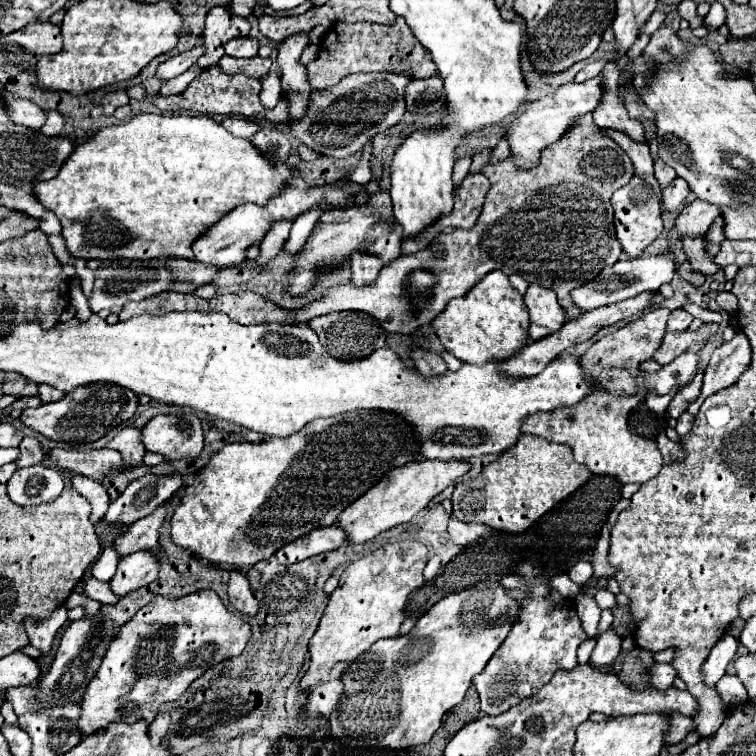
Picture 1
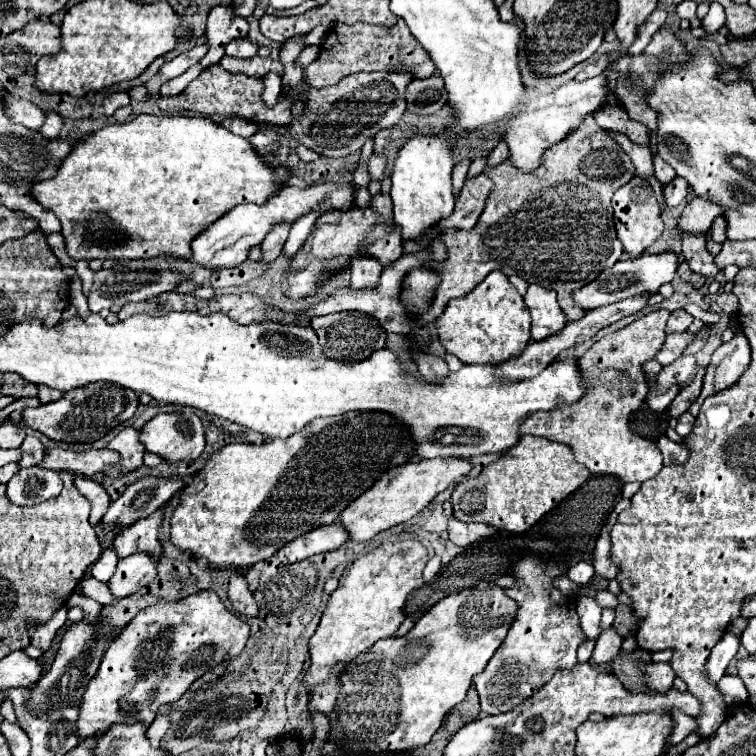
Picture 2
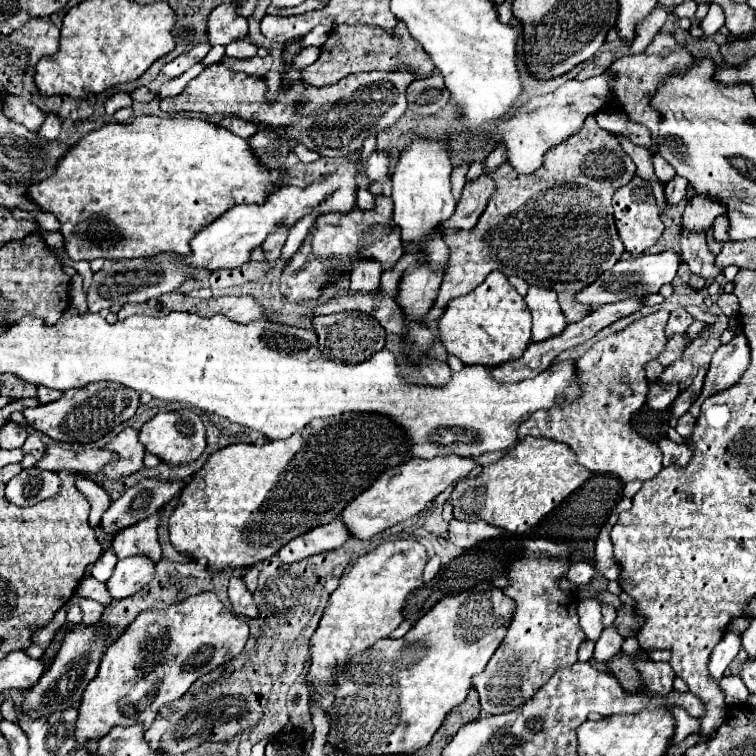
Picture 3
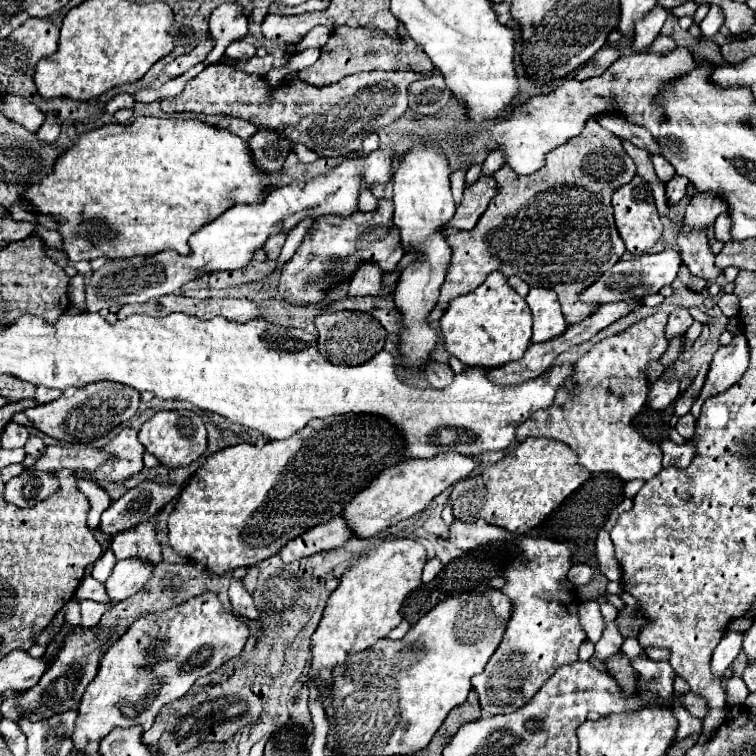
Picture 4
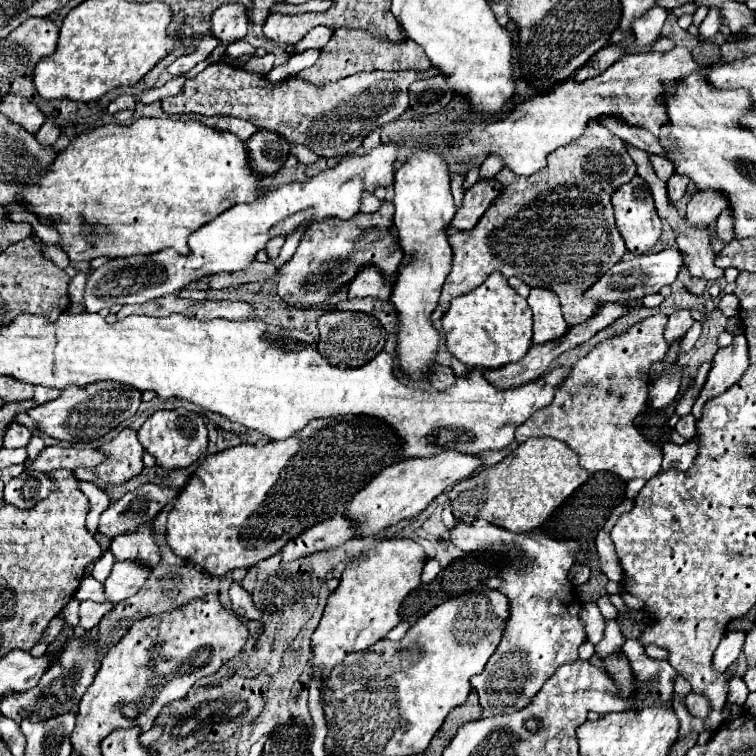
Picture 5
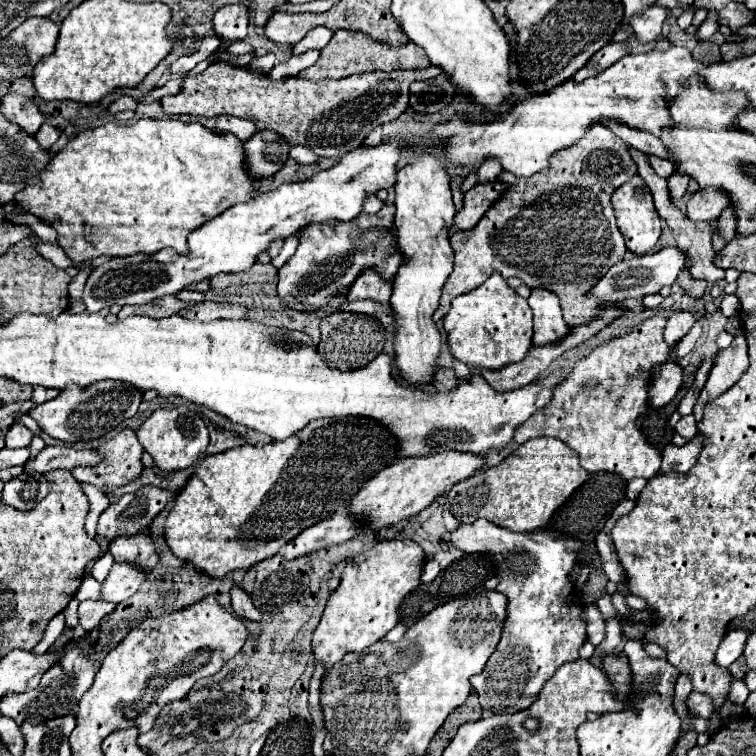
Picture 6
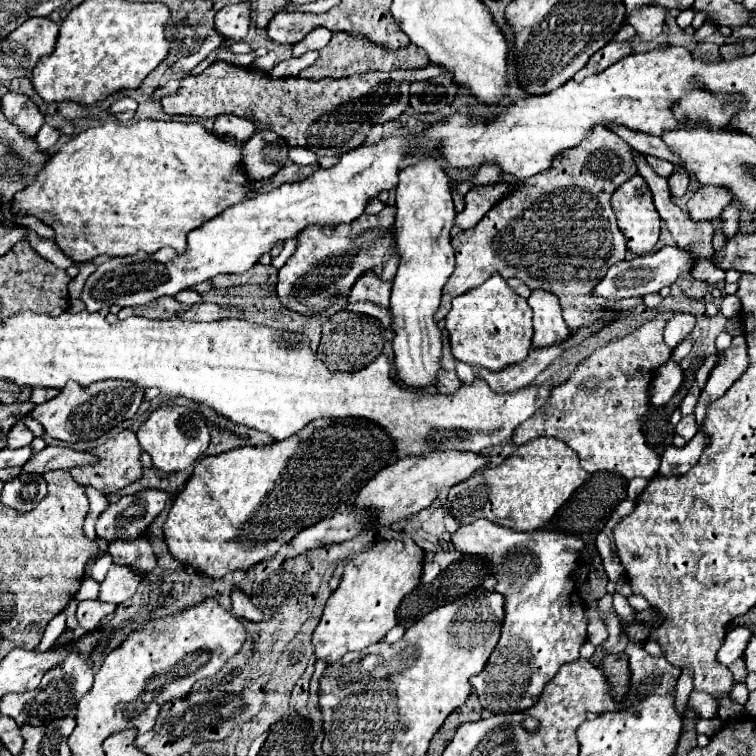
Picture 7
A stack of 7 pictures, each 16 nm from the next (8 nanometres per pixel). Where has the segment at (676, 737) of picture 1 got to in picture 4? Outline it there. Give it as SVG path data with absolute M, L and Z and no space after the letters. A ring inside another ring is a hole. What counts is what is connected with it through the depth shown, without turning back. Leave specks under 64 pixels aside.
M674 704L672 710L674 710L676 718L678 718L678 738L676 740L682 740L684 736L688 736L692 732L696 732L696 734L702 732L702 720L694 716L688 716L684 712L684 706L682 704Z

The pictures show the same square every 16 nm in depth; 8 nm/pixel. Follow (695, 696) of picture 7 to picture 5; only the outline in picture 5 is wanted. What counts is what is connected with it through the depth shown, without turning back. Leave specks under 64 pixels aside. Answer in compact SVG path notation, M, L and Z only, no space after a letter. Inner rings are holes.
M690 692L684 702L686 702L688 712L690 712L692 716L696 716L696 718L708 718L708 712L712 712L710 700L708 700L706 696L702 696L702 694Z

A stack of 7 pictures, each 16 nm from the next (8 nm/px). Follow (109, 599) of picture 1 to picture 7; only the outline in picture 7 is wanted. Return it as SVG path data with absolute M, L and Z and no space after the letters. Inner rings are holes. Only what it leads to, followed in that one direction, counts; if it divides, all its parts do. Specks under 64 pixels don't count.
M86 578L86 580L82 582L78 594L76 594L76 600L96 600L96 592L98 592L98 588L100 588L98 582Z

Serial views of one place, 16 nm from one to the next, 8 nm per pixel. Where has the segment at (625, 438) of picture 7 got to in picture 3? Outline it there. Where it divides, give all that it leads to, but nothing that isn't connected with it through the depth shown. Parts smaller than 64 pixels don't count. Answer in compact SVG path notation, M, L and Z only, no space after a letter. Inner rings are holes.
M658 310L630 324L626 330L596 342L576 362L576 378L580 380L582 394L572 402L560 396L552 408L534 412L520 424L518 440L542 436L564 442L576 452L578 464L586 466L590 472L616 474L624 482L654 478L662 470L662 452L658 444L636 434L634 428L630 428L630 420L646 402L648 380L644 368L664 352L666 322L668 312Z

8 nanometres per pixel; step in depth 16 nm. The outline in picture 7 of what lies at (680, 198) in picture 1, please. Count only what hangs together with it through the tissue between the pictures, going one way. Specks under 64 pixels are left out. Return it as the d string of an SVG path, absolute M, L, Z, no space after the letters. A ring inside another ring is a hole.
M676 168L670 176L668 176L668 186L674 198L680 198L686 190L688 190L688 172L684 172L684 168Z

